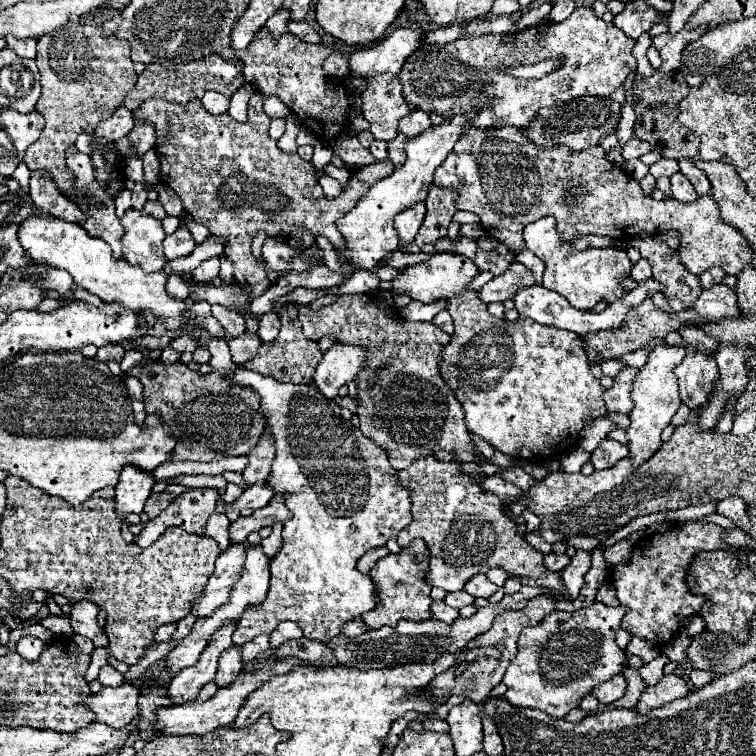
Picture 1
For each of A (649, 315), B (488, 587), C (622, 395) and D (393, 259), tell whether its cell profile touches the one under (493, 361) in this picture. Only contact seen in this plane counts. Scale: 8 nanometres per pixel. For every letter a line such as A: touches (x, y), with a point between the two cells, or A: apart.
A: touches (585, 350)
B: apart
C: touches (603, 400)
D: touches (416, 263)

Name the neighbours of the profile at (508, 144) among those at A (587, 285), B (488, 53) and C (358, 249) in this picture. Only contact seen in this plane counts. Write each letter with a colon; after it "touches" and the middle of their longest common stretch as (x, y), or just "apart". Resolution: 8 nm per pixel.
A: touches (538, 219)
B: touches (479, 128)
C: touches (447, 155)

